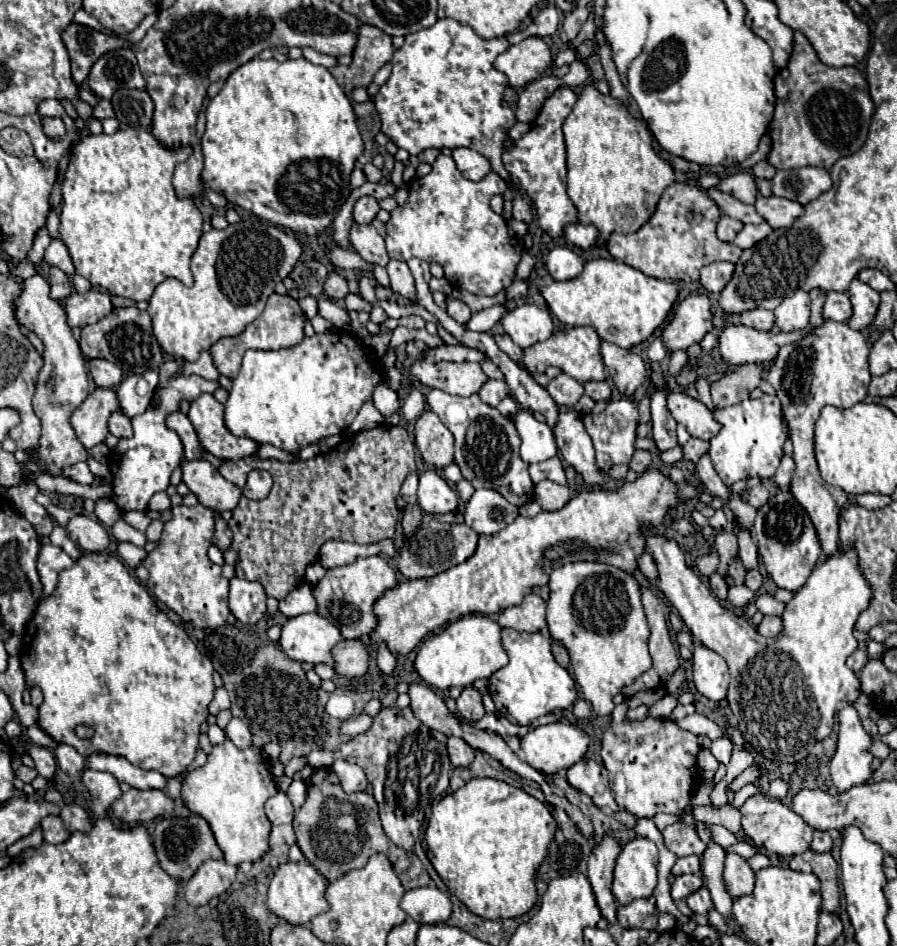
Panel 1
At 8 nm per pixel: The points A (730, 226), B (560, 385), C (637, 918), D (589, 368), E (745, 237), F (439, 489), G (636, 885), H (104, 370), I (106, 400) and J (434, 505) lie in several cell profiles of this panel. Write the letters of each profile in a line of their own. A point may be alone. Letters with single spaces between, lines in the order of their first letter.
A
B
C
D
E
F J
G
H
I

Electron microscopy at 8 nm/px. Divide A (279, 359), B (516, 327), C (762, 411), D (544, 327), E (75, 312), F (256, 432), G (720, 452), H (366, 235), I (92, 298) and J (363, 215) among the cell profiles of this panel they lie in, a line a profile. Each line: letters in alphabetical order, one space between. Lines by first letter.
A F
B D
C G
E I
H
J

